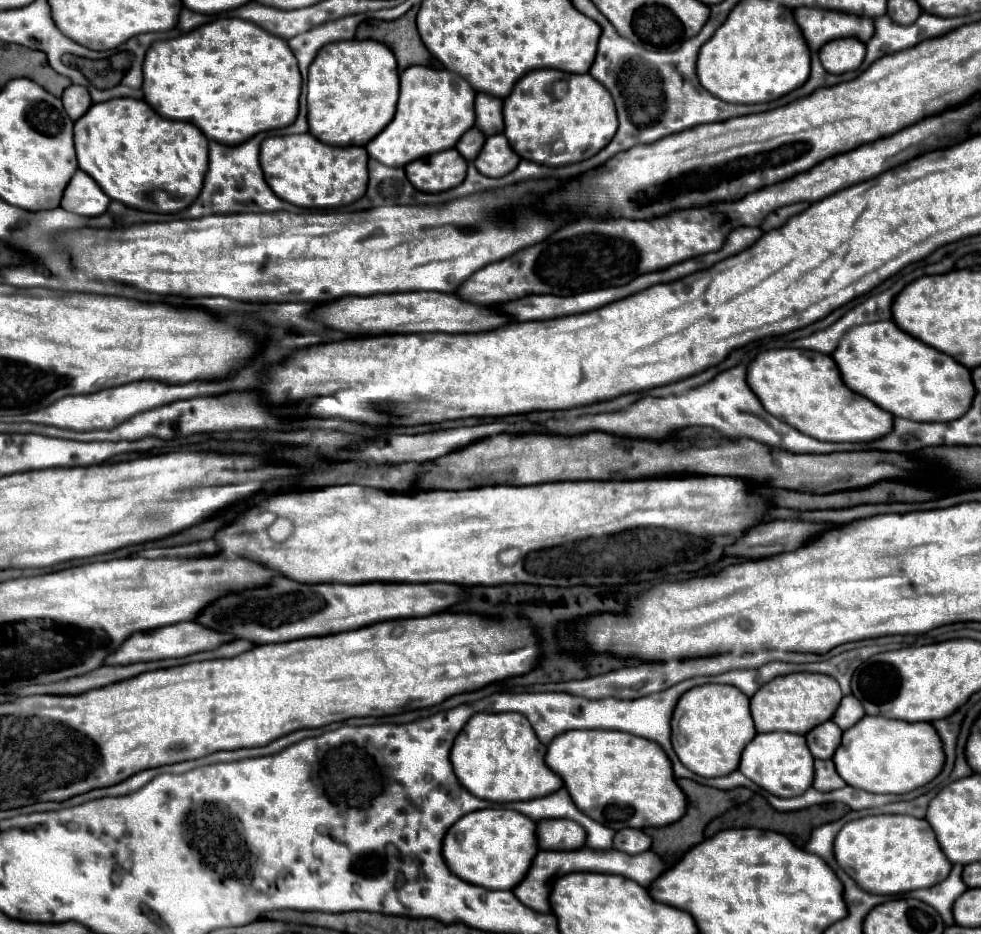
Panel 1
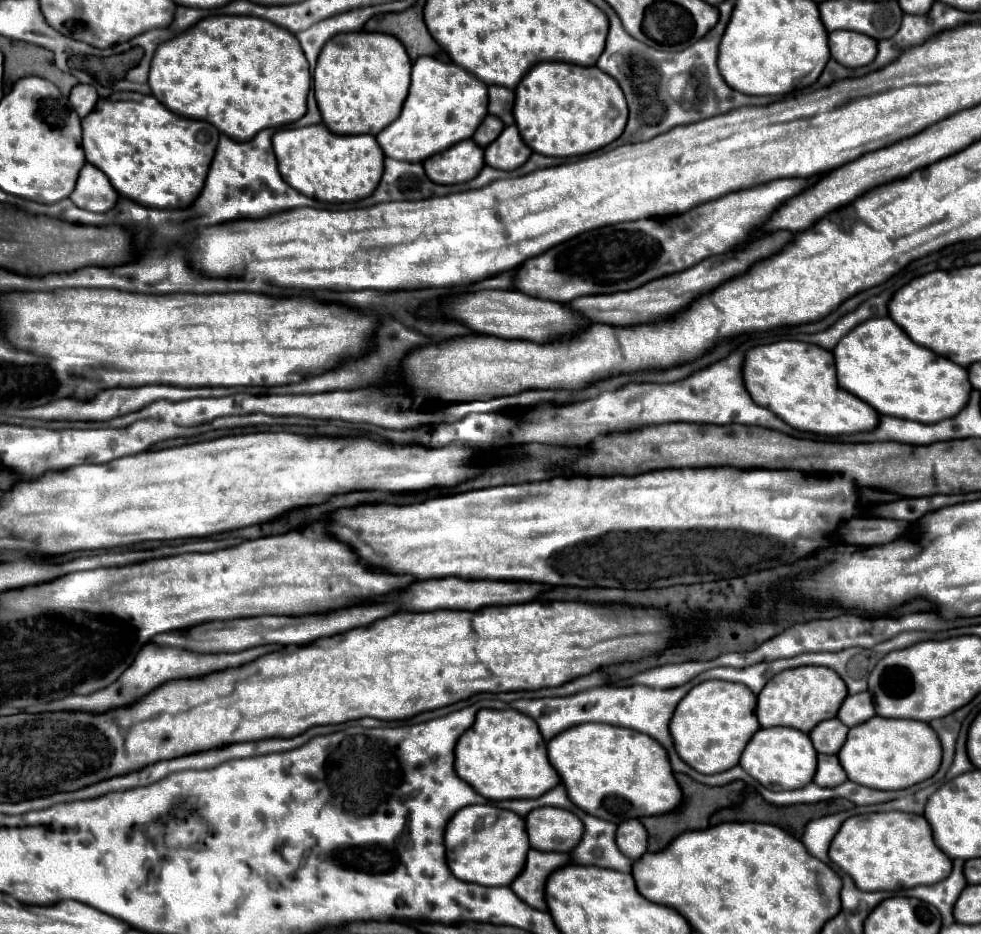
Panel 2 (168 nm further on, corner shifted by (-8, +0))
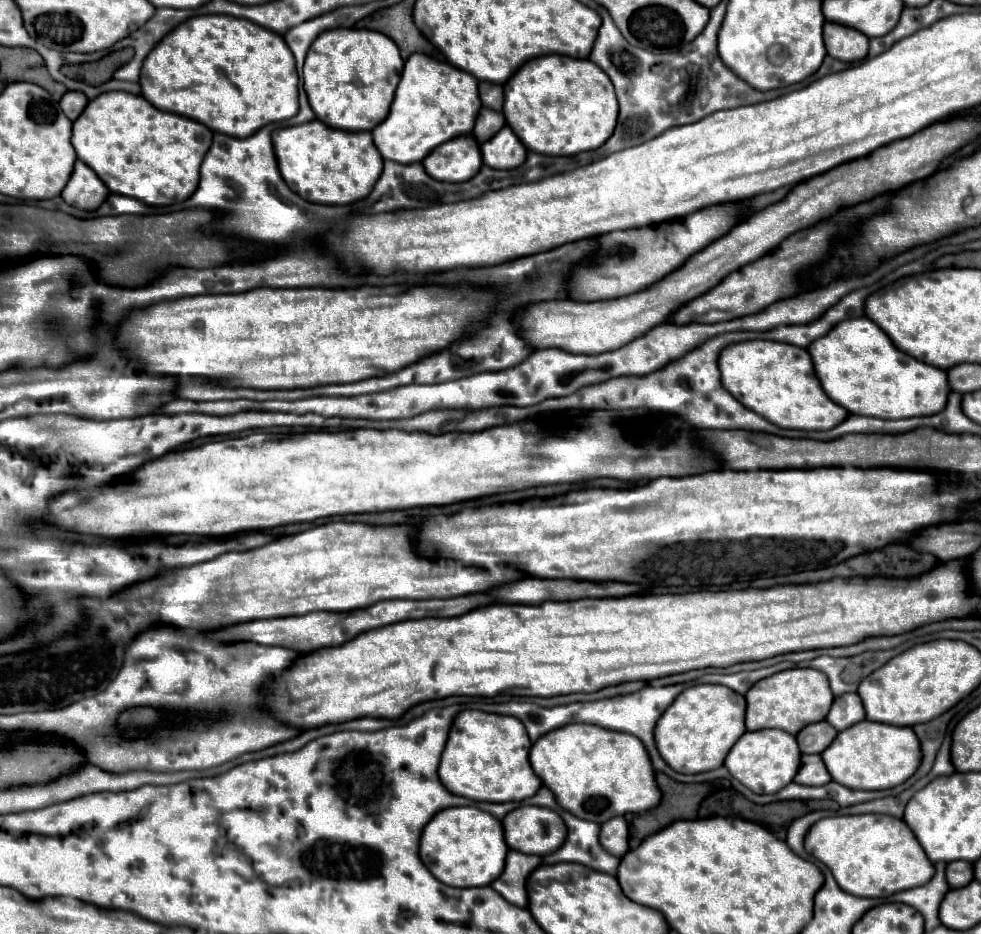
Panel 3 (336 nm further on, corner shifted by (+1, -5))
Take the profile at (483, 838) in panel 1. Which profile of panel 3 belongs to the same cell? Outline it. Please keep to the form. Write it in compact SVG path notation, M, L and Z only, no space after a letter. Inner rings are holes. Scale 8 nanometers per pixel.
M458 806L440 810L422 830L420 860L444 884L454 888L490 886L504 868L508 846L504 842L502 824L488 812L474 806Z

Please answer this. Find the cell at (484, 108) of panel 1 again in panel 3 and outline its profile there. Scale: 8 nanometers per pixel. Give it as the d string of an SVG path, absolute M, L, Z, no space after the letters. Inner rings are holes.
M480 82L480 100L486 108L502 110L502 102L504 102L502 86L496 86L496 84L490 84L490 82Z

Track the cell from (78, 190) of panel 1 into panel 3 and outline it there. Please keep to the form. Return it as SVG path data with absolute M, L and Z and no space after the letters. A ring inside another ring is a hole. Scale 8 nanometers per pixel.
M76 160L74 172L66 188L62 190L62 198L70 206L76 206L82 210L96 210L108 198L108 194L110 190L96 176L96 172L88 168L88 164L84 164L82 160Z

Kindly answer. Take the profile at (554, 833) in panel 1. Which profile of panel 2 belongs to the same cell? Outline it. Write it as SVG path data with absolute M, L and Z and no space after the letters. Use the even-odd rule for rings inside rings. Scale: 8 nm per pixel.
M541 807L531 811L527 817L527 833L533 849L571 853L583 837L585 827L581 819L567 809Z

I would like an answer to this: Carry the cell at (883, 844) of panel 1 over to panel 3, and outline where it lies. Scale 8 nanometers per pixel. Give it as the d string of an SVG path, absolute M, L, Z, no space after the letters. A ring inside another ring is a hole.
M884 814L822 818L810 826L804 838L804 848L810 856L830 868L844 892L862 898L888 898L900 890L924 886L934 870L906 822Z

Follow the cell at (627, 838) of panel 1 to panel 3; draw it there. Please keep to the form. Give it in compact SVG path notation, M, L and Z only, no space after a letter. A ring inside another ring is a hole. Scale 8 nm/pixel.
M610 818L600 828L600 844L610 854L622 858L628 852L628 824L620 818Z

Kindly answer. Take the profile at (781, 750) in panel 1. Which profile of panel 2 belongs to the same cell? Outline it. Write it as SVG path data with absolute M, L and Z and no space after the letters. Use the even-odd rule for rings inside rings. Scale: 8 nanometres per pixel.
M759 729L747 743L741 763L741 767L767 789L801 789L801 785L809 785L809 781L813 781L813 773L817 771L817 751L813 749L809 735L797 729Z

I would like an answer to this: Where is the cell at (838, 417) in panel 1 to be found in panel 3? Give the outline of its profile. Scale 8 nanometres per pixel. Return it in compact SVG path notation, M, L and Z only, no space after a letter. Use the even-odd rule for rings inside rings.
M748 340L748 342L736 342L736 344L726 346L726 348L720 352L720 356L718 356L718 366L720 366L720 376L722 376L722 386L724 386L738 402L742 402L748 410L752 410L752 412L764 416L766 420L774 422L774 424L780 426L780 428L792 428L792 430L830 430L830 428L838 426L838 424L848 416L848 412L846 412L842 406L838 406L836 402L832 402L832 400L824 394L824 390L822 390L822 386L820 386L820 382L818 382L818 378L816 378L816 374L814 374L812 358L810 358L810 354L808 354L804 348L796 348L796 346L792 346L792 344L782 344L782 342L774 342L774 340Z

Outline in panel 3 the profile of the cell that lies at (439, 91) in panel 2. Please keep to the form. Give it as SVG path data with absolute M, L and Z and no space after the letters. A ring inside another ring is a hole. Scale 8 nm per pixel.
M412 54L404 64L402 82L398 84L390 114L372 130L374 144L384 160L400 164L422 162L436 146L472 132L480 108L478 80L472 74L432 56Z

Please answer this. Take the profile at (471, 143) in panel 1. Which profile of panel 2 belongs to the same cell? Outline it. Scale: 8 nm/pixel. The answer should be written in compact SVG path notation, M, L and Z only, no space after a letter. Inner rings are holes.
M487 115L487 117L485 117L485 121L479 125L477 133L473 135L473 141L475 141L477 145L485 147L485 145L493 143L493 141L499 137L499 133L501 133L501 129L503 129L503 127L505 127L505 125L503 125L497 117Z

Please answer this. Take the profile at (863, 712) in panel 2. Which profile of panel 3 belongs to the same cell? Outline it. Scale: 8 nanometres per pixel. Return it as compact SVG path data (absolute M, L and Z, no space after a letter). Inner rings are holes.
M842 694L838 696L834 702L832 702L832 708L826 716L826 720L840 732L844 730L846 726L852 726L860 720L864 720L866 714L864 714L864 706L860 702L860 696L858 694Z

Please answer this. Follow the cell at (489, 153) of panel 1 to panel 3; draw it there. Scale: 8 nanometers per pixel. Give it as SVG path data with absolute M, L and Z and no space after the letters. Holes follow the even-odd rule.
M504 126L500 132L496 132L488 142L480 146L484 164L498 168L498 170L510 170L520 166L526 160L528 148L512 134L510 126Z

